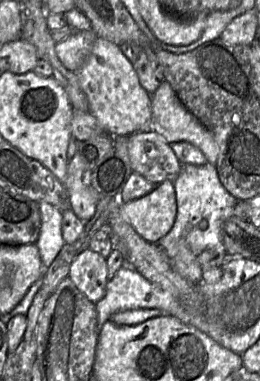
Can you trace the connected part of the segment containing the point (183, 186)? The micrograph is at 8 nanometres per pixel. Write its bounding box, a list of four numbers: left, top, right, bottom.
[157,162,235,255]

